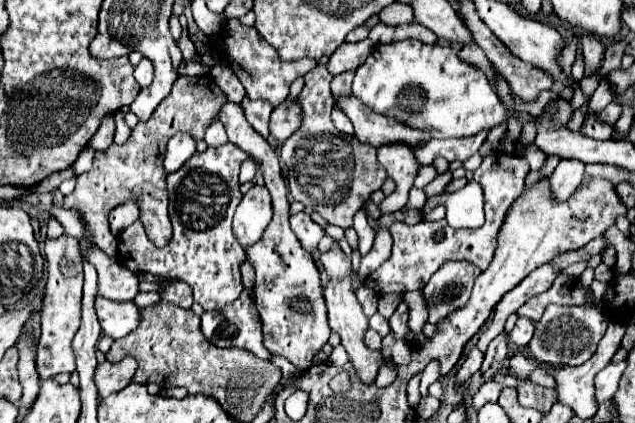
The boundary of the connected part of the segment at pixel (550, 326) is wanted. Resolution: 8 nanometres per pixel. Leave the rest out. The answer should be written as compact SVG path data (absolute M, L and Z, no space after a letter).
M547 305L543 317L535 323L535 333L527 345L529 357L543 361L545 365L559 367L559 365L581 365L593 357L601 335L607 329L607 315L591 305L591 307L561 307L561 305Z

